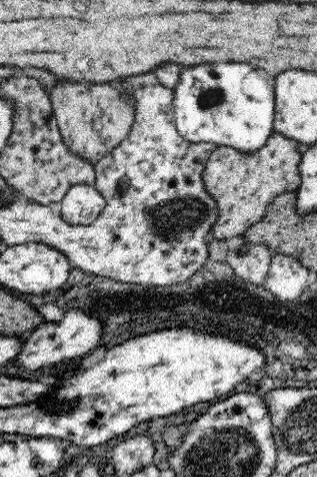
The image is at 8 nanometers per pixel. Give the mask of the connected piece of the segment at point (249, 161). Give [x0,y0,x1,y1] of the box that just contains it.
[202,134,301,240]

